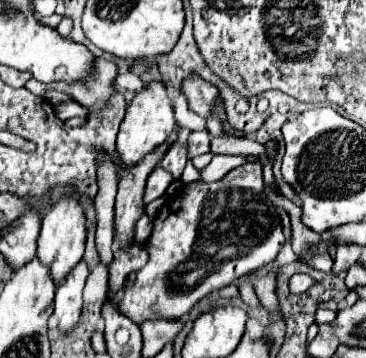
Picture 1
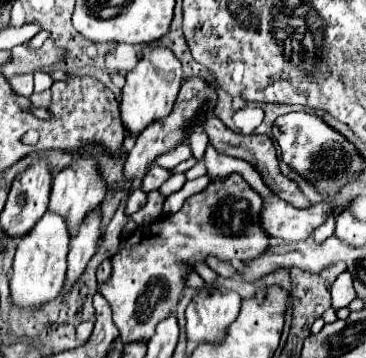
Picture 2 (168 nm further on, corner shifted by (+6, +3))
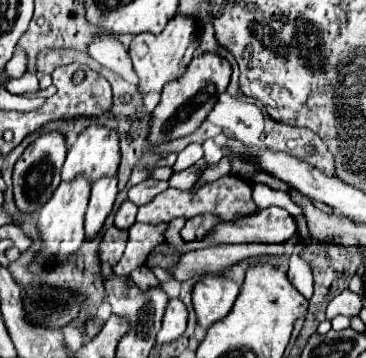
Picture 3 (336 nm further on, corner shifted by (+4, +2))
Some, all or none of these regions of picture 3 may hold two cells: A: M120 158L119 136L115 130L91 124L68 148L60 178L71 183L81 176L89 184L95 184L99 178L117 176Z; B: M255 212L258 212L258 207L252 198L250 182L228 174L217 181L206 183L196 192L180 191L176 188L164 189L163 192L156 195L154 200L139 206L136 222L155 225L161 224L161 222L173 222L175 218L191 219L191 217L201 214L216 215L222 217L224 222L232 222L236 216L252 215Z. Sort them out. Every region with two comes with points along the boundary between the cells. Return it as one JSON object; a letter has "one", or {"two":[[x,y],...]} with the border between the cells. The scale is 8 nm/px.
{"A":"one","B":"one"}

